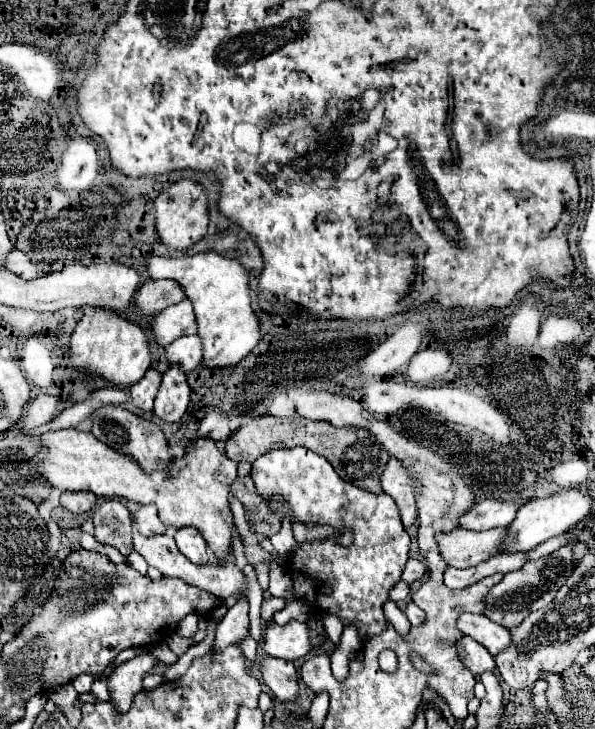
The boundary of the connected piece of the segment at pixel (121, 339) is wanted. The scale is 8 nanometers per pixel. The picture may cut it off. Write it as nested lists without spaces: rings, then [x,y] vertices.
[[[104,308],[84,310],[84,316],[74,328],[68,346],[74,370],[98,376],[116,386],[130,386],[138,382],[150,368],[150,350],[146,332],[138,328],[134,322],[120,318],[114,310],[112,312]]]

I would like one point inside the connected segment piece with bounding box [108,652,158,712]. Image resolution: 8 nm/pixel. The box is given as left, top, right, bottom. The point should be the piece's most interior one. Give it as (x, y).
(125, 681)

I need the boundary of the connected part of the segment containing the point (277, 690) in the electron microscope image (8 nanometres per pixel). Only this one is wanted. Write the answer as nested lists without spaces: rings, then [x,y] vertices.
[[[264,658],[256,664],[258,672],[262,674],[262,680],[266,686],[274,692],[274,696],[284,702],[296,702],[298,698],[298,680],[296,680],[296,670],[294,664],[288,660],[278,660],[278,658]]]

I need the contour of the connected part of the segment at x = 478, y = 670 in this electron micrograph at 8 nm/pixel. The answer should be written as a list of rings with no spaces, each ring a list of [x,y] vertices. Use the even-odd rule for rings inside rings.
[[[468,636],[458,640],[456,650],[458,650],[458,656],[464,662],[464,666],[470,668],[470,672],[474,676],[480,676],[486,670],[494,670],[496,668],[494,658],[490,656],[490,652],[482,644],[478,644],[476,640],[472,640]]]

